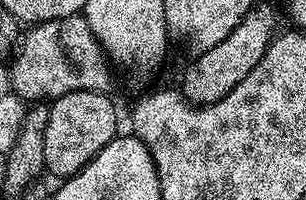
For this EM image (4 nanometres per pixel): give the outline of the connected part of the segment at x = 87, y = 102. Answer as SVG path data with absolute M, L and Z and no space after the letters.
M73 91L50 102L49 127L45 127L45 169L48 174L66 179L81 171L117 135L115 105L106 93Z

